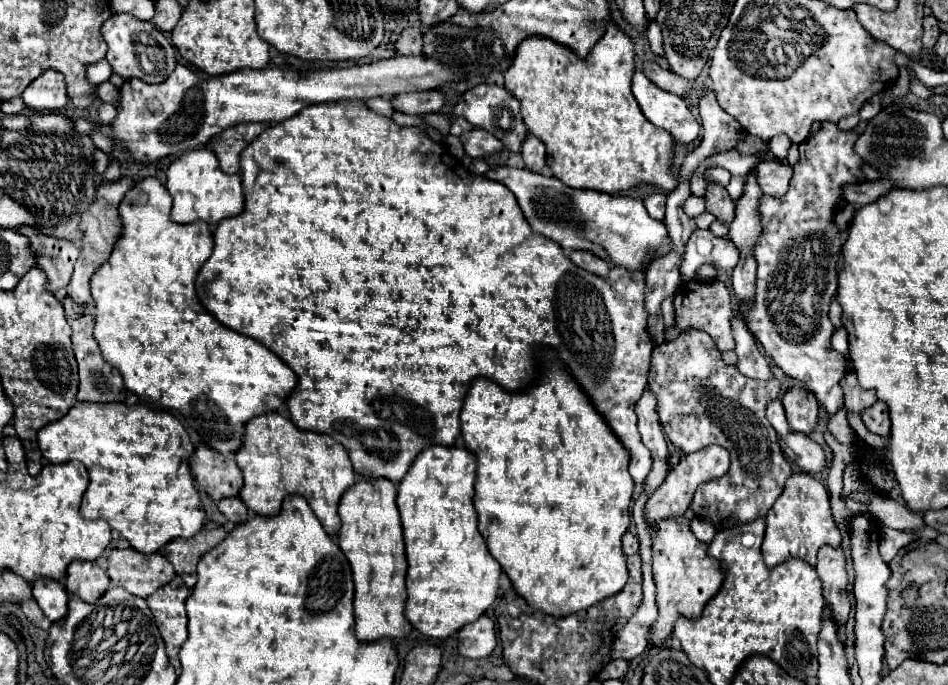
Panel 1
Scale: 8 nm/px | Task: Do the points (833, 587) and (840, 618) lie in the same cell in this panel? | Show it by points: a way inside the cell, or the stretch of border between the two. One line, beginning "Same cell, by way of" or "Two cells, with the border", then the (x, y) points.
Same cell, by way of (838, 603)

